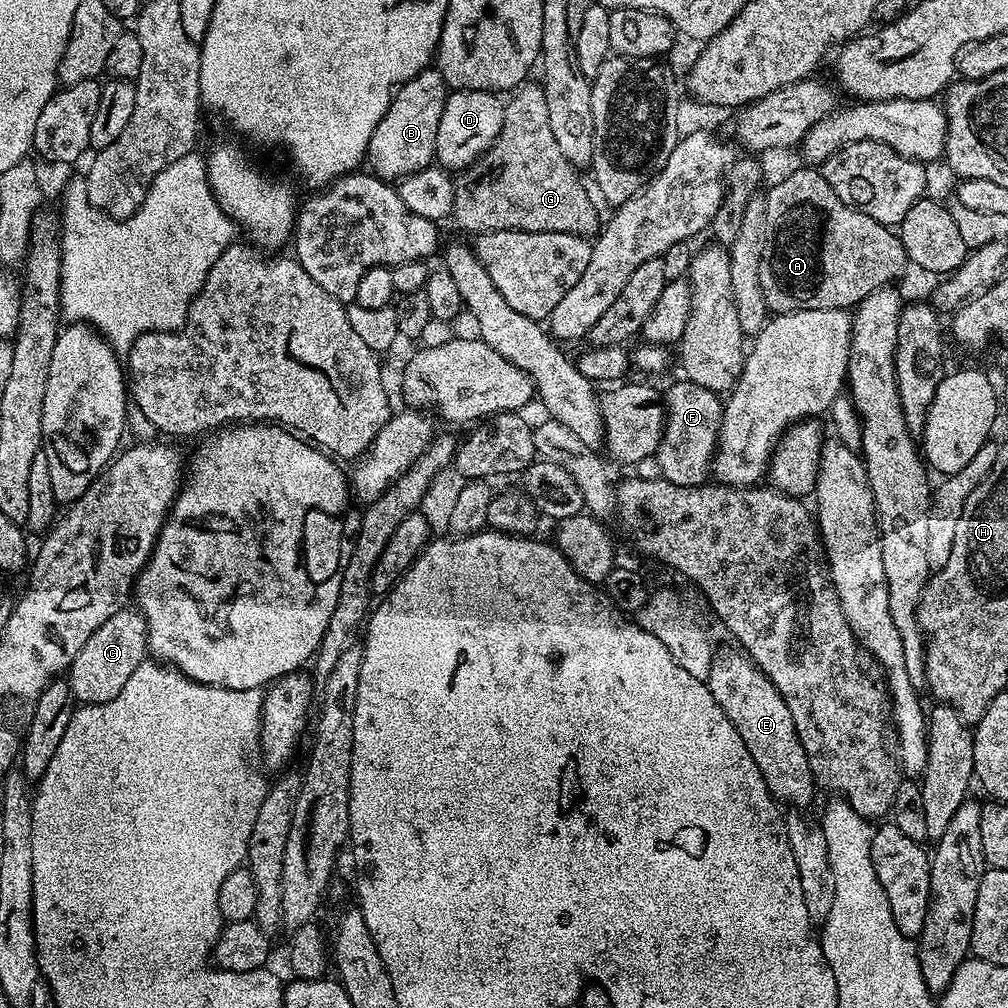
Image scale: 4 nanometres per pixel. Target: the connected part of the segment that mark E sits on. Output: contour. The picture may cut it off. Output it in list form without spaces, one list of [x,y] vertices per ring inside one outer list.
[[[739,655],[728,656],[725,660],[713,659],[712,667],[706,673],[708,689],[714,694],[714,702],[722,706],[726,718],[730,718],[734,730],[742,734],[742,742],[746,742],[746,750],[750,750],[750,758],[754,758],[770,794],[781,805],[793,804],[793,809],[804,810],[804,807],[815,798],[816,792],[818,793],[818,785],[816,775],[812,772],[811,759],[802,746],[800,735],[794,726],[794,718],[790,718],[790,706],[786,706],[782,694],[778,694],[776,687],[768,681],[768,677],[756,664],[747,655]]]

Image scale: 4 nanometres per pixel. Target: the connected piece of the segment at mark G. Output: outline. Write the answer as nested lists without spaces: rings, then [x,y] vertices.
[[[532,83],[521,84],[507,97],[502,130],[490,149],[490,155],[481,156],[475,164],[463,169],[455,177],[454,220],[471,234],[514,230],[569,232],[585,238],[595,237],[602,228],[602,216],[600,220],[591,198],[584,193],[584,188],[576,177],[577,169],[564,157],[562,150],[558,150],[558,142],[554,142],[554,130],[550,130],[550,110],[546,110],[546,94],[539,83]]]

